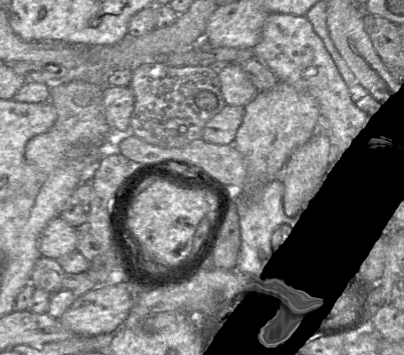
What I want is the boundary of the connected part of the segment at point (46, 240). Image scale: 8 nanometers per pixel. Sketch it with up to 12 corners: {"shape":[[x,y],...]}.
{"shape":[[56,216],[39,237],[41,256],[76,250],[78,229]]}

